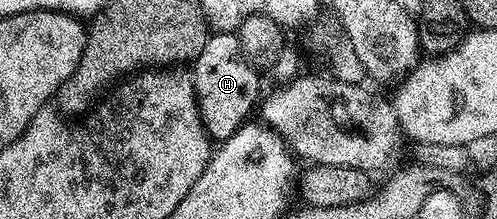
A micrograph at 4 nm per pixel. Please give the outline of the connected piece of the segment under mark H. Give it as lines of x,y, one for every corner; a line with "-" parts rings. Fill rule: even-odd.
216,32
209,35
202,54
191,65
192,79
196,81
196,97
200,102
200,112
204,126
213,141
223,142
249,119
248,116
257,107
261,99
260,76
257,65
245,52
236,32

